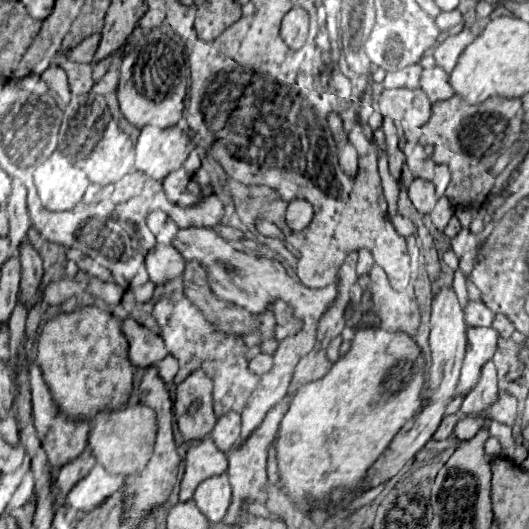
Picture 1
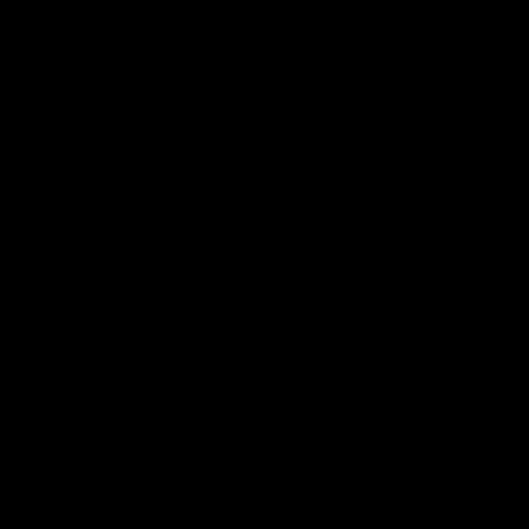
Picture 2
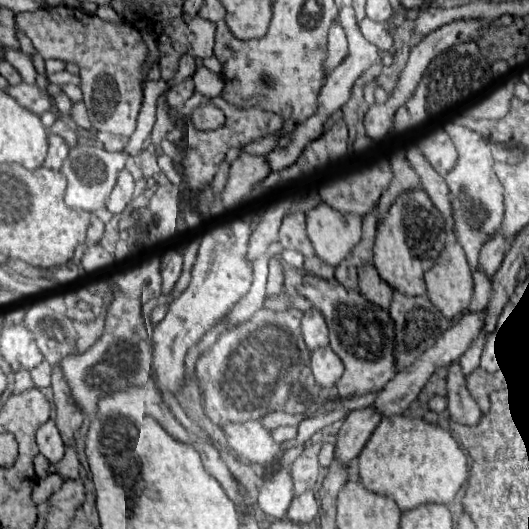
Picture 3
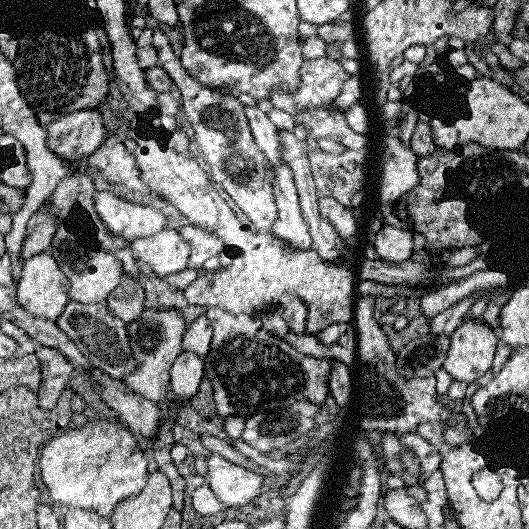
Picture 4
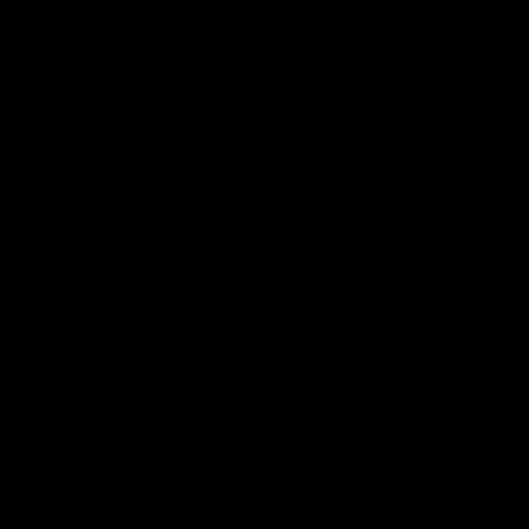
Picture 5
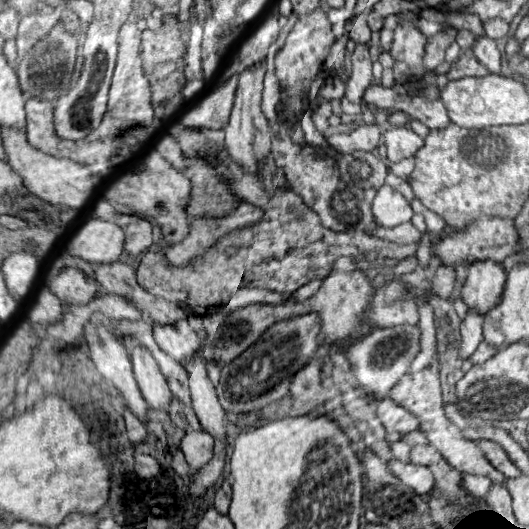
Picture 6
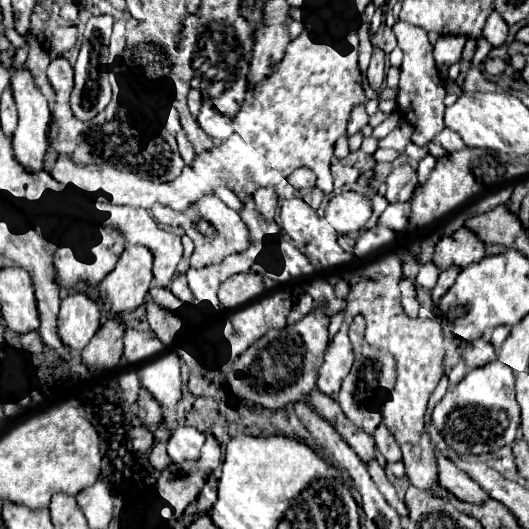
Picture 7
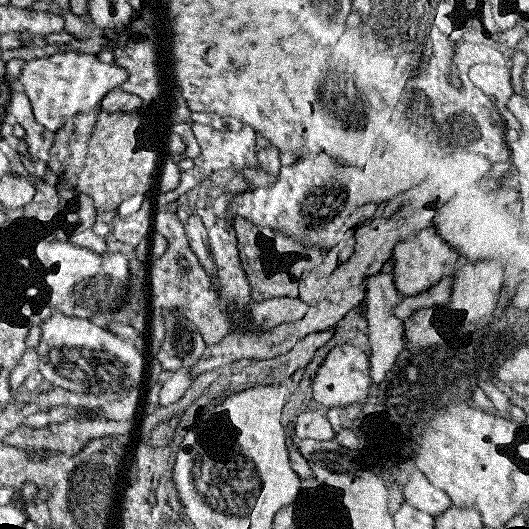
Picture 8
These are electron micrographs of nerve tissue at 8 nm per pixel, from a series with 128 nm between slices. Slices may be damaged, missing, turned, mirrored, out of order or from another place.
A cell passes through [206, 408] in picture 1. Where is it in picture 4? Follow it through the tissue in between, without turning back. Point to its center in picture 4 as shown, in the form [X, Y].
[205, 503]

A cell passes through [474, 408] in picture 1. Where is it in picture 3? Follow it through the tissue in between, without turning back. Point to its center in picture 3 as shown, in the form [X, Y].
[22, 378]

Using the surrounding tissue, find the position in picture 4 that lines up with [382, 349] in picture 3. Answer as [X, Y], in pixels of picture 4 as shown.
[126, 345]

